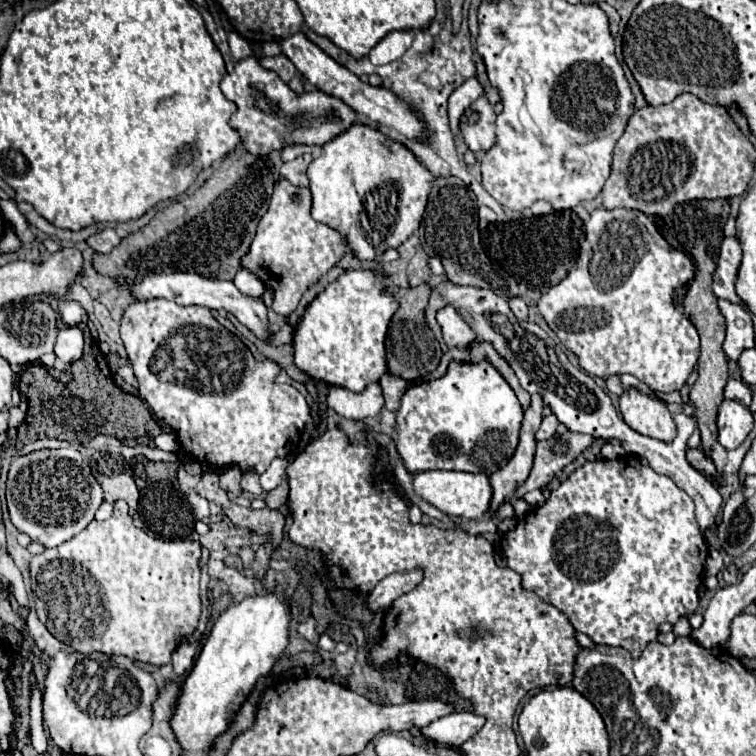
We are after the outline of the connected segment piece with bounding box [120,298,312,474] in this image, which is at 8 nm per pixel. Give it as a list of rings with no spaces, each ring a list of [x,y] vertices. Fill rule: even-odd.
[[[154,298],[154,300],[140,300],[126,308],[122,316],[120,336],[126,346],[128,358],[132,362],[136,380],[138,380],[138,394],[148,402],[154,416],[164,420],[178,436],[180,448],[194,460],[214,464],[218,468],[226,466],[238,466],[242,474],[262,474],[274,458],[284,458],[294,452],[294,448],[300,442],[300,434],[304,432],[306,424],[312,422],[312,412],[306,402],[306,398],[290,384],[278,384],[274,378],[270,378],[264,370],[264,362],[254,360],[252,352],[242,344],[242,340],[226,330],[210,312],[210,308],[202,306],[178,306],[176,302]],[[172,334],[182,334],[182,342],[174,342],[174,346],[184,344],[188,334],[192,346],[188,352],[182,352],[182,360],[176,368],[184,368],[184,372],[192,372],[190,378],[182,378],[188,384],[182,384],[178,376],[160,376],[162,372],[152,370],[152,362],[156,358],[156,350],[166,344],[166,340]]]

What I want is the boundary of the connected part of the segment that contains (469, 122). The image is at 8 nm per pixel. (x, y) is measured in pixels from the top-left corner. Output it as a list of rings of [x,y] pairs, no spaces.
[[[480,96],[462,116],[460,130],[462,136],[472,152],[490,150],[494,146],[494,122],[496,114],[486,100],[486,96]]]

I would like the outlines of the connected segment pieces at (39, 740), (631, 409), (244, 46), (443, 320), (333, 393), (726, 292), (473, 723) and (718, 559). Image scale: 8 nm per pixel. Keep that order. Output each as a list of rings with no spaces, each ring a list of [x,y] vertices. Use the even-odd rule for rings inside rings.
[[[37,681],[30,699],[30,731],[31,744],[38,754],[44,754],[48,750],[48,738],[42,730],[42,694]]]
[[[630,388],[620,396],[620,412],[624,422],[642,436],[662,442],[672,442],[676,436],[676,424],[670,410],[660,400],[652,400],[636,388]]]
[[[232,32],[232,34],[228,36],[228,44],[230,44],[230,52],[232,52],[234,60],[242,60],[242,58],[246,58],[246,56],[252,54],[250,44],[248,44],[238,32]]]
[[[452,306],[442,308],[436,318],[438,318],[442,336],[444,336],[444,342],[448,344],[448,348],[468,350],[470,344],[474,344],[478,340],[478,336],[470,330],[470,326],[460,318],[460,314]]]
[[[370,384],[362,392],[352,392],[340,386],[332,386],[328,392],[328,406],[340,416],[350,420],[364,420],[376,416],[384,406],[384,396],[380,384]]]
[[[726,238],[722,242],[718,268],[714,272],[714,294],[718,298],[724,298],[724,300],[734,302],[734,304],[742,304],[742,300],[738,298],[738,294],[734,290],[740,260],[742,260],[742,248],[740,248],[738,240],[736,238]]]
[[[454,712],[430,722],[420,732],[428,742],[458,748],[464,740],[472,738],[482,726],[484,726],[482,716],[476,716],[472,712]]]
[[[711,549],[705,562],[704,574],[717,575],[724,568],[723,558],[719,550]]]

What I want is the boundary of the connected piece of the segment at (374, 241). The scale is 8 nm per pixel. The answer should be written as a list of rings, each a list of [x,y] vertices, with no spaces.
[[[354,124],[350,130],[338,134],[320,146],[320,154],[308,166],[310,190],[312,190],[312,218],[328,224],[344,234],[352,252],[360,260],[374,260],[388,248],[398,248],[420,226],[426,210],[426,200],[432,190],[432,172],[414,156],[414,152],[400,140],[390,138],[376,126]]]

